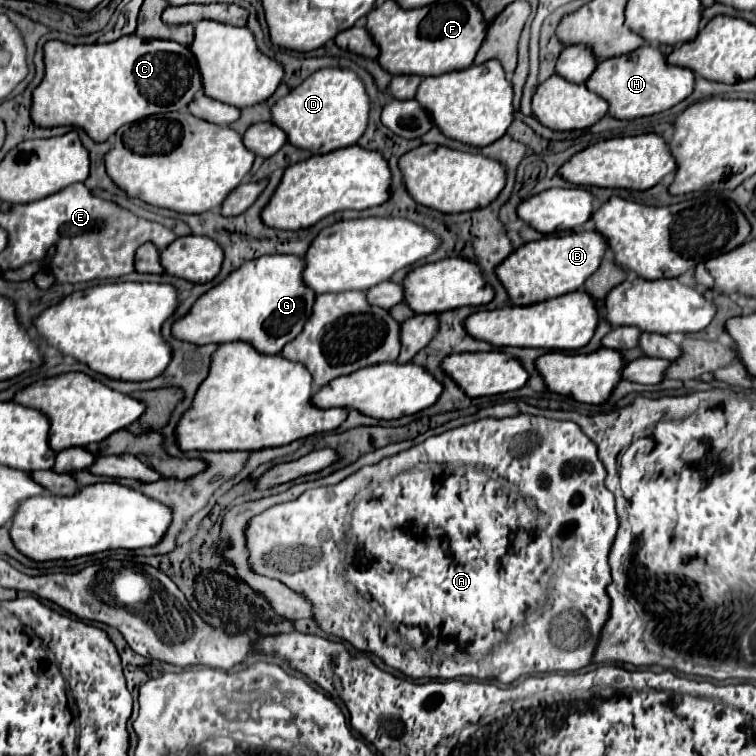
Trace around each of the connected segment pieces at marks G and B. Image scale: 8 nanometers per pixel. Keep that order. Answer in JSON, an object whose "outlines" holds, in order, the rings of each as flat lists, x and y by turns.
{"outlines":[[[265,255,243,263,221,283,203,293,187,315,171,325,171,335,179,341,207,345,245,341,263,355,277,355,285,343,299,335,311,315,315,293,301,279,305,263,295,255]],[[597,231,543,237,515,249,507,259,501,261,501,265,495,269,495,275,503,283,513,305,533,305,581,289,585,279,599,267,605,249,607,243]]]}

